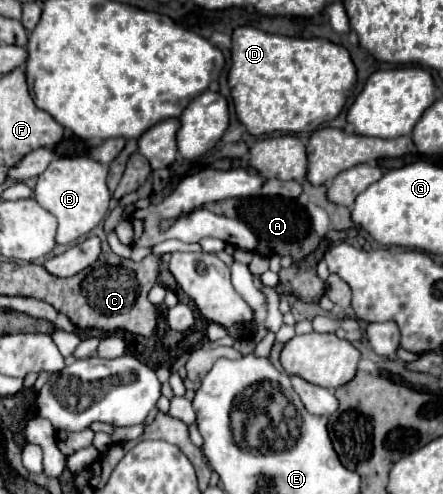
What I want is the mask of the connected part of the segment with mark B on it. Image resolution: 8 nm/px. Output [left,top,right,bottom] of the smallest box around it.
[35,155,111,245]

